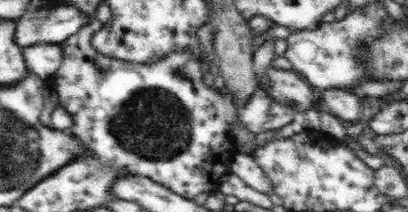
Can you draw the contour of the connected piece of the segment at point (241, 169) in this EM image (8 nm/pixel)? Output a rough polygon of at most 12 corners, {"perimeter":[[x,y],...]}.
{"perimeter":[[237,152],[229,170],[245,184],[268,194],[269,176],[252,155]]}

